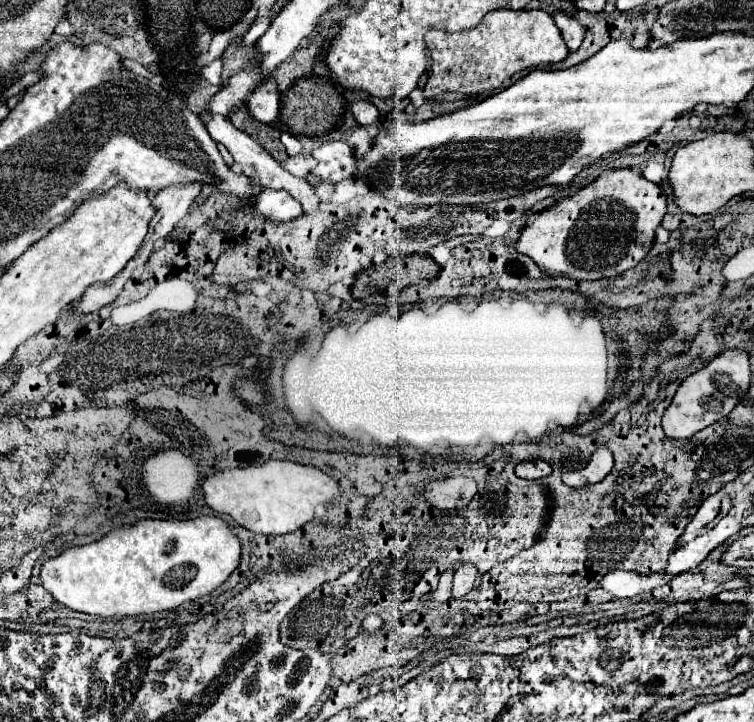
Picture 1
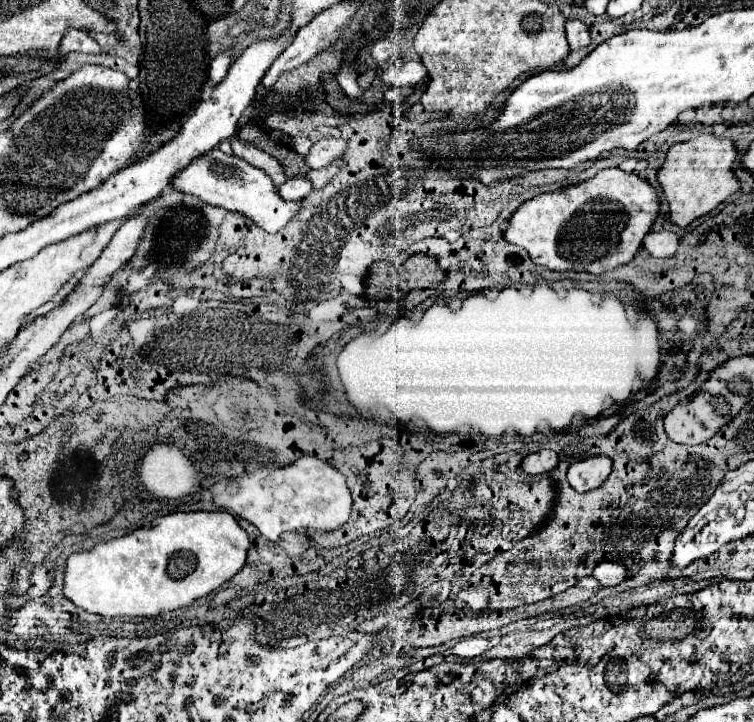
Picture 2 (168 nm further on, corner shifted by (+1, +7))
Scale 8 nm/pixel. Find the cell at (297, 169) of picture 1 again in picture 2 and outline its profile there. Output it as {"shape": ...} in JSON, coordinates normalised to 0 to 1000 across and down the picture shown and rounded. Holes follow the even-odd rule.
{"shape":[[[444,190],[426,193],[410,206],[410,212],[405,215],[405,226],[412,234],[426,234],[431,229],[439,229],[444,220],[455,217],[458,206],[460,206],[460,201],[455,193],[444,193]]]}

